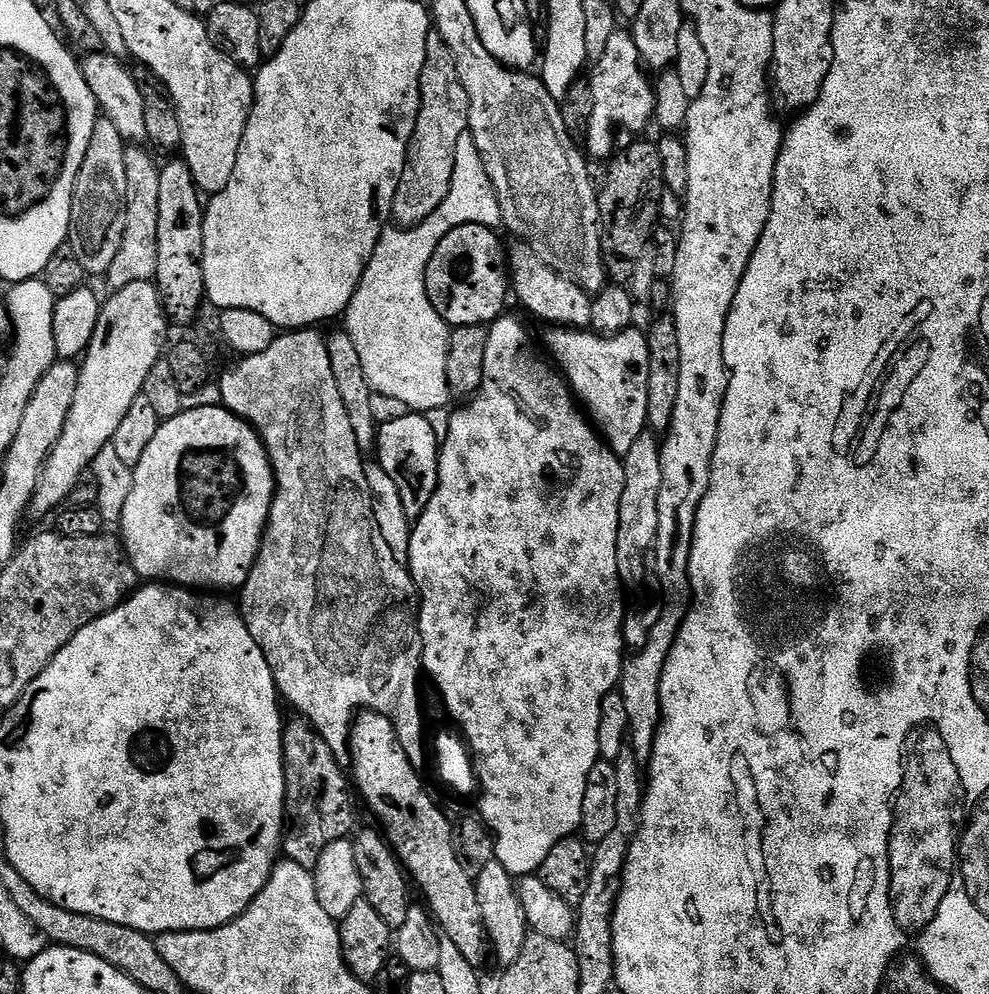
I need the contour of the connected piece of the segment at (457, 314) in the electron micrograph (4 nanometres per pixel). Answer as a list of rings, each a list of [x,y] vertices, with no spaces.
[[[481,224],[458,226],[458,230],[450,230],[442,242],[438,242],[438,250],[434,250],[434,258],[426,266],[426,290],[434,310],[453,329],[462,326],[482,324],[491,325],[493,320],[499,320],[505,311],[504,299],[510,296],[510,273],[506,259],[506,244],[496,237],[493,229]]]

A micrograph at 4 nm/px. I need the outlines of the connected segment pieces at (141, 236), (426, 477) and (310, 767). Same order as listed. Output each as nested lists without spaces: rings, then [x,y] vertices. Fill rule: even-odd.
[[[125,147],[126,154],[126,230],[122,234],[122,247],[110,262],[110,270],[106,273],[109,289],[115,290],[122,286],[130,286],[133,282],[155,281],[158,270],[158,178],[161,165],[156,164],[157,157],[147,147]]]
[[[409,414],[378,428],[378,462],[382,470],[394,478],[394,486],[398,486],[398,494],[402,494],[402,506],[413,522],[430,506],[430,498],[434,498],[438,486],[441,441],[428,420],[431,419],[424,414]]]
[[[289,719],[285,723],[282,738],[286,782],[284,791],[286,831],[282,841],[282,852],[287,859],[298,862],[298,866],[315,870],[318,858],[322,858],[322,850],[326,850],[330,842],[345,839],[353,831],[354,792],[345,769],[334,758],[334,750],[330,750],[330,746],[322,742],[322,738],[313,730],[308,720],[295,719],[292,721]]]

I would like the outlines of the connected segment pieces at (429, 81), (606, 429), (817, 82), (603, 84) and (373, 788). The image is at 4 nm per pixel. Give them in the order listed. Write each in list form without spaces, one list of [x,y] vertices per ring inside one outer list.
[[[435,30],[428,33],[426,62],[422,66],[420,79],[420,113],[414,126],[412,141],[408,147],[406,166],[394,194],[391,219],[401,228],[412,228],[426,222],[442,198],[450,194],[450,182],[454,178],[454,153],[458,138],[468,131],[468,95],[462,78],[458,78],[458,66],[450,46],[442,42]]]
[[[559,326],[549,327],[547,331],[543,347],[552,351],[551,359],[586,409],[604,443],[615,456],[622,458],[630,454],[634,442],[645,435],[647,428],[644,427],[648,424],[648,383],[652,380],[649,337],[633,327],[614,336],[598,336],[591,330]]]
[[[777,3],[772,12],[774,22],[774,50],[772,51],[772,67],[770,69],[770,96],[775,107],[784,112],[803,113],[820,96],[822,86],[826,82],[826,74],[830,74],[834,46],[832,31],[836,21],[837,5],[832,4],[784,4]]]
[[[618,30],[612,35],[602,58],[595,61],[593,68],[596,69],[590,75],[590,83],[594,94],[594,114],[590,114],[586,152],[593,161],[607,161],[617,151],[619,129],[640,134],[647,124],[653,123],[656,114],[656,90],[653,81],[648,81],[649,73],[641,60],[631,31]]]
[[[367,710],[359,713],[352,724],[350,745],[350,774],[355,791],[384,823],[383,835],[391,844],[397,860],[404,865],[411,883],[424,891],[423,903],[439,931],[454,942],[454,947],[466,962],[470,962],[470,966],[480,970],[490,960],[490,945],[482,922],[476,885],[473,877],[462,870],[458,854],[454,854],[453,821],[448,821],[447,814],[432,801],[416,772],[419,772],[417,765],[410,762],[390,718]]]

